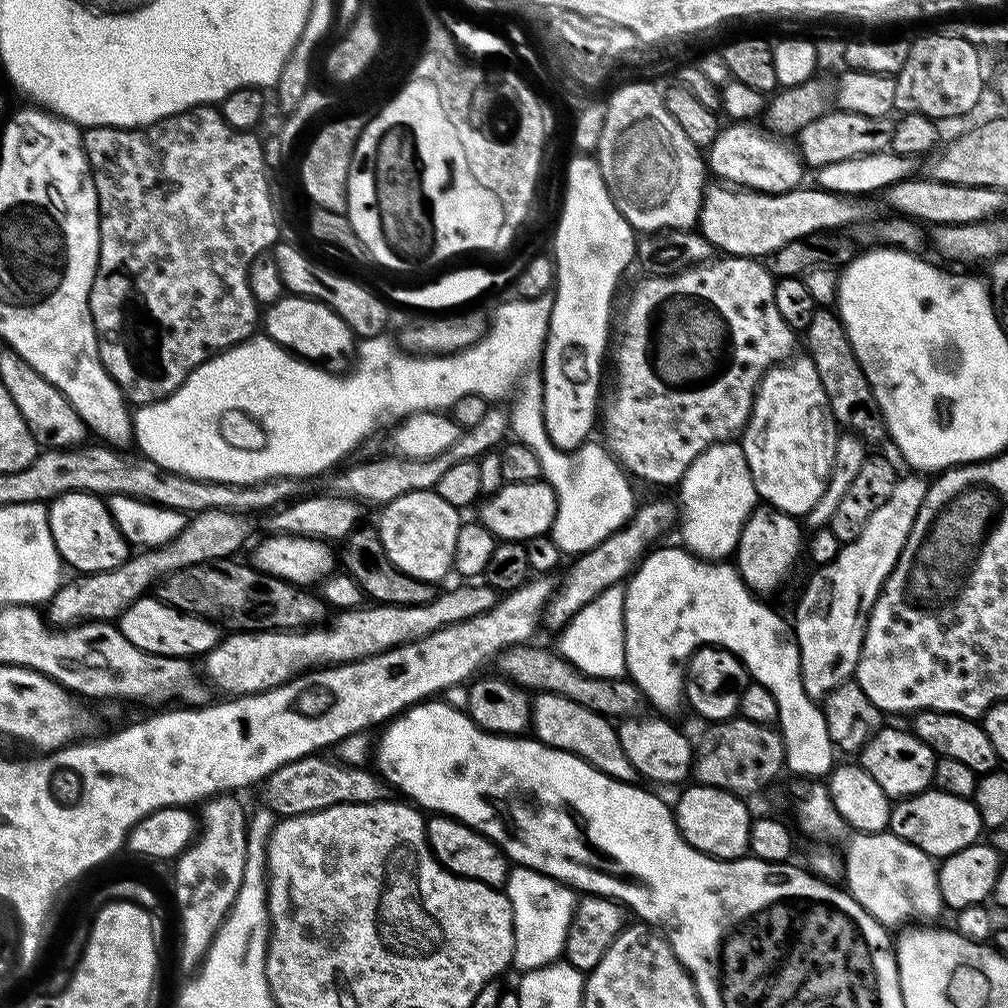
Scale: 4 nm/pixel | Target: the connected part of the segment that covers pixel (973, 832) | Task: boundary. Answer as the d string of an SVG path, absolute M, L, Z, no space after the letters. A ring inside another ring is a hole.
M929 790L919 792L916 796L908 796L905 800L895 801L892 804L887 831L918 846L918 850L922 850L928 856L943 858L977 843L981 839L982 825L978 818L978 810L972 805L971 799L954 798L954 794Z

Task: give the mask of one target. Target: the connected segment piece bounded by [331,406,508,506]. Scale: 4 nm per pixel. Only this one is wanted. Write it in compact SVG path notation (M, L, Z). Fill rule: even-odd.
M500 406L489 407L486 418L482 418L478 426L463 429L458 442L452 443L447 450L442 450L442 454L434 454L434 458L425 460L401 460L399 456L390 454L386 460L364 460L353 468L341 467L341 472L332 480L331 491L345 500L359 502L364 506L385 506L394 498L402 498L402 494L418 490L431 492L439 489L442 478L446 478L446 474L450 474L454 466L479 461L485 453L491 453L505 439L503 436L507 432L507 414Z

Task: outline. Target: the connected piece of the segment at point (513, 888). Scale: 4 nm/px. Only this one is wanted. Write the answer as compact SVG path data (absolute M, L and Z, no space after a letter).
M519 866L509 873L504 891L510 898L511 910L514 914L515 952L512 955L513 965L518 966L519 971L525 972L555 963L563 955L565 939L568 936L569 926L572 924L572 914L575 912L575 891L567 884L556 881L545 874Z

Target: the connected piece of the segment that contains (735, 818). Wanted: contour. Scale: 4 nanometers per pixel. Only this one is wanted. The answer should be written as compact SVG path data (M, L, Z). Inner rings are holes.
M697 783L691 787L685 787L685 792L674 801L677 829L682 838L694 850L704 852L716 860L739 861L748 852L750 826L754 819L753 813L748 813L744 805L747 803L732 792L723 792L721 788L708 788L705 784Z

